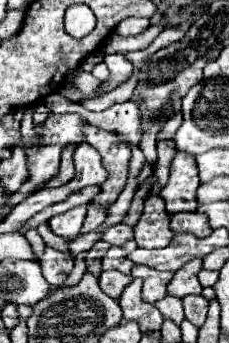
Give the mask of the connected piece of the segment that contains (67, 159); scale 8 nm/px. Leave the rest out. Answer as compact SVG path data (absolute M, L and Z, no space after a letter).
M75 145L65 147L65 151L63 151L63 155L61 155L61 167L59 167L59 175L51 177L51 179L49 179L49 181L43 185L45 189L47 189L47 187L61 187L61 185L65 185L67 181L71 181L71 179L73 179L73 175L75 175L73 151L75 151Z

